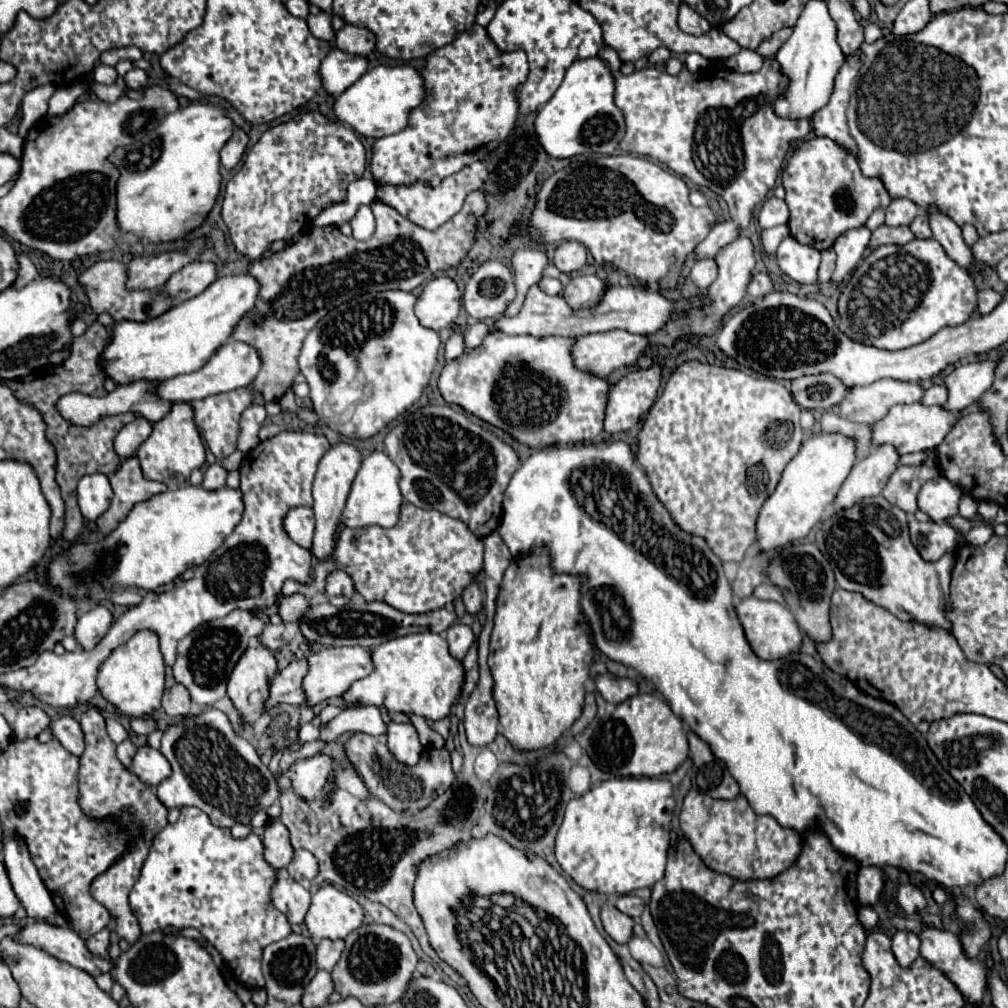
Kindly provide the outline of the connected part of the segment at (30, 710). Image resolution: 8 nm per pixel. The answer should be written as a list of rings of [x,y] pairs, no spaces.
[[[23,707],[17,713],[17,719],[13,723],[15,739],[29,739],[37,737],[43,729],[49,727],[49,715],[41,707]]]

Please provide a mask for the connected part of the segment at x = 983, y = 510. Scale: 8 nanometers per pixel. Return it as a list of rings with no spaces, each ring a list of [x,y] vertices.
[[[981,501],[978,505],[978,513],[983,516],[986,520],[995,519],[997,512],[999,510],[999,505],[993,503],[993,501]]]

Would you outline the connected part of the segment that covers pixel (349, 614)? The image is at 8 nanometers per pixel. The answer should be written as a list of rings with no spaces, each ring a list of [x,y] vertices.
[[[295,593],[291,597],[279,595],[277,603],[279,603],[279,615],[283,617],[285,623],[297,621],[299,629],[307,637],[307,641],[317,643],[317,645],[325,645],[325,647],[361,645],[361,647],[375,649],[389,639],[411,635],[411,633],[423,633],[423,631],[441,633],[441,631],[449,629],[453,625],[453,621],[457,619],[455,611],[451,611],[447,607],[437,609],[437,611],[429,611],[429,613],[421,613],[421,615],[409,615],[409,613],[393,609],[387,603],[381,603],[381,601],[367,603],[363,599],[353,599],[353,603],[347,603],[343,607],[335,607],[331,603],[311,607],[309,601],[299,593]]]

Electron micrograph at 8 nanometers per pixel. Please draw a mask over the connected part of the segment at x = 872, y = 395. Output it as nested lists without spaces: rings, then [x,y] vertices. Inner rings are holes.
[[[879,379],[867,387],[855,387],[845,393],[839,403],[839,415],[855,423],[875,423],[887,415],[893,405],[921,401],[923,387],[919,383],[903,383],[897,379]]]

